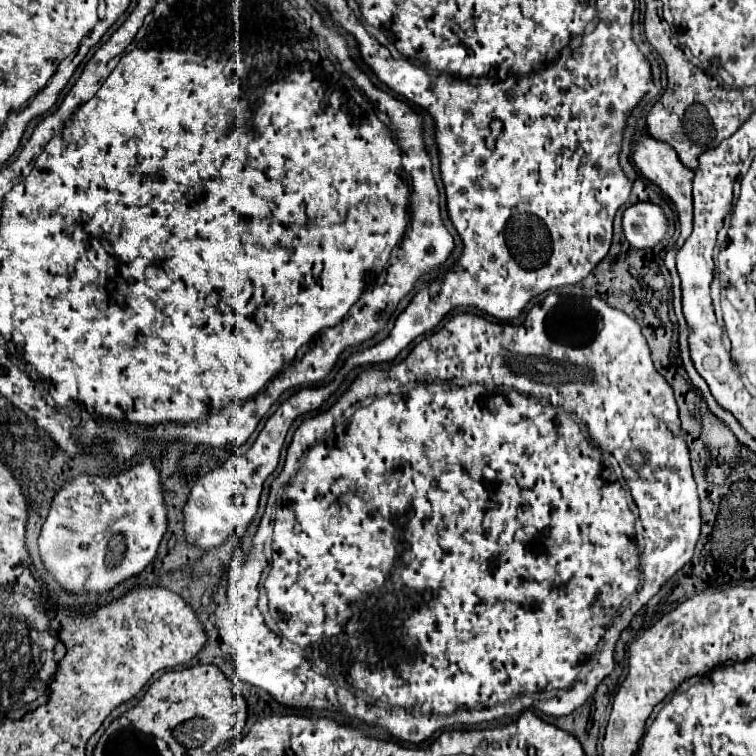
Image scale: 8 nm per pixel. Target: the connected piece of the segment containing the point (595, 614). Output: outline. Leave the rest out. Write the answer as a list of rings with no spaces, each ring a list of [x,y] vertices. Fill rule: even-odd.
[[[549,294],[549,296],[547,296],[547,304],[545,304],[545,308],[543,308],[543,306],[533,306],[533,308],[531,308],[531,310],[529,310],[529,314],[527,314],[527,318],[525,318],[525,322],[523,322],[523,324],[519,324],[519,326],[517,326],[517,324],[509,324],[509,322],[489,322],[489,320],[485,320],[485,318],[481,318],[481,316],[473,316],[473,314],[457,314],[457,316],[453,316],[453,318],[451,318],[451,320],[449,320],[449,322],[447,322],[447,324],[445,324],[445,326],[443,326],[443,328],[441,328],[441,330],[439,330],[439,332],[435,332],[435,334],[431,334],[431,336],[427,336],[427,337],[426,337],[426,338],[425,338],[425,339],[424,339],[424,340],[422,340],[422,341],[421,341],[421,342],[420,342],[420,343],[419,343],[419,344],[418,344],[418,345],[416,345],[416,346],[415,346],[415,347],[414,347],[414,348],[413,348],[413,349],[412,349],[412,350],[411,350],[411,352],[410,352],[410,353],[409,353],[409,355],[408,355],[408,356],[407,356],[407,357],[406,357],[406,358],[405,358],[405,359],[404,359],[404,360],[403,360],[403,362],[399,362],[399,364],[397,364],[397,366],[393,366],[393,368],[391,368],[391,370],[365,370],[365,372],[361,372],[361,374],[359,374],[359,376],[357,376],[357,378],[355,378],[355,382],[353,382],[353,384],[351,384],[351,388],[349,388],[349,390],[347,390],[347,392],[345,392],[345,394],[343,394],[343,396],[341,396],[341,398],[339,398],[339,402],[337,402],[337,404],[335,404],[335,406],[333,406],[333,408],[329,408],[329,410],[327,410],[327,412],[323,412],[323,414],[319,414],[319,416],[314,416],[314,417],[312,417],[312,418],[309,418],[309,419],[307,419],[307,420],[305,420],[305,421],[304,421],[304,422],[303,422],[303,423],[302,423],[302,424],[301,424],[301,425],[300,425],[300,426],[299,426],[299,428],[298,428],[298,429],[297,429],[297,430],[296,430],[296,432],[295,432],[295,433],[294,433],[294,436],[293,436],[293,439],[292,439],[292,441],[291,441],[291,443],[290,443],[290,445],[289,445],[289,447],[288,447],[288,450],[287,450],[287,458],[286,458],[286,463],[287,463],[287,464],[286,464],[286,465],[285,465],[285,466],[284,466],[284,468],[283,468],[283,470],[282,470],[282,472],[281,472],[281,473],[280,473],[280,475],[279,475],[279,476],[278,476],[278,477],[277,477],[277,478],[276,478],[276,479],[275,479],[275,480],[274,480],[274,481],[273,481],[273,482],[272,482],[272,484],[271,484],[271,486],[270,486],[270,491],[269,491],[269,497],[268,497],[268,500],[267,500],[267,505],[266,505],[266,509],[265,509],[265,512],[264,512],[264,515],[263,515],[263,516],[262,516],[262,518],[261,518],[261,521],[260,521],[260,524],[259,524],[259,527],[258,527],[258,530],[257,530],[257,532],[256,532],[256,534],[255,534],[255,536],[254,536],[254,538],[253,538],[253,546],[252,546],[252,550],[251,550],[251,552],[249,552],[249,556],[247,556],[247,560],[245,560],[245,564],[243,564],[243,568],[241,568],[241,574],[239,574],[239,580],[237,580],[237,582],[235,582],[235,580],[233,580],[233,582],[231,582],[231,586],[253,586],[253,574],[257,574],[257,590],[259,590],[259,581],[260,581],[260,580],[261,580],[261,577],[262,577],[262,573],[261,573],[261,572],[264,572],[264,570],[265,570],[265,568],[267,568],[267,567],[268,567],[268,565],[269,565],[269,562],[270,562],[270,559],[271,559],[271,556],[272,556],[272,535],[273,535],[273,560],[271,560],[271,572],[269,572],[269,576],[267,576],[267,582],[265,582],[265,590],[267,590],[267,596],[269,596],[269,610],[271,610],[271,616],[273,616],[273,618],[275,618],[275,622],[277,622],[277,626],[279,626],[279,628],[283,628],[283,636],[285,636],[285,638],[287,638],[287,639],[283,639],[283,638],[281,638],[281,636],[277,636],[277,634],[273,634],[273,632],[271,632],[271,630],[269,630],[269,626],[267,626],[267,624],[265,624],[265,620],[263,620],[263,614],[261,614],[261,610],[259,610],[259,608],[255,608],[255,610],[253,610],[253,616],[251,616],[251,614],[245,614],[245,616],[237,616],[237,618],[233,618],[233,620],[241,620],[241,622],[237,622],[237,624],[229,624],[229,626],[223,626],[223,628],[225,628],[225,630],[229,630],[229,644],[231,644],[231,648],[233,648],[233,660],[235,660],[235,666],[237,666],[237,674],[239,674],[239,678],[241,678],[241,680],[243,680],[243,682],[249,682],[249,684],[253,684],[253,686],[259,686],[259,688],[263,688],[263,690],[267,690],[267,692],[269,692],[269,694],[271,694],[271,696],[273,696],[273,698],[275,698],[275,700],[277,700],[277,702],[279,702],[279,704],[283,704],[283,706],[297,706],[297,708],[317,708],[317,710],[325,710],[325,708],[333,708],[333,710],[341,710],[341,712],[347,712],[347,714],[349,714],[349,716],[355,716],[355,718],[361,718],[361,720],[365,720],[365,722],[367,722],[367,724],[377,724],[377,726],[383,726],[383,728],[387,728],[387,730],[389,730],[389,732],[391,732],[391,734],[393,734],[393,736],[395,736],[395,738],[397,738],[397,740],[405,740],[405,742],[411,742],[411,744],[419,744],[419,742],[423,742],[423,740],[427,740],[427,738],[429,738],[429,736],[431,736],[431,734],[433,734],[433,732],[435,732],[435,730],[439,730],[439,728],[443,728],[443,726],[449,726],[449,724],[477,724],[477,722],[489,722],[489,720],[497,720],[497,718],[501,718],[501,716],[507,716],[507,714],[517,714],[517,712],[519,712],[519,710],[525,710],[525,708],[531,708],[531,706],[533,706],[533,708],[537,708],[537,706],[539,706],[539,702],[547,702],[547,714],[551,714],[551,716],[567,716],[567,714],[569,714],[569,712],[573,712],[573,710],[575,710],[575,708],[579,708],[579,706],[581,706],[581,704],[583,704],[583,702],[585,702],[585,700],[587,700],[587,698],[589,698],[589,696],[591,696],[591,694],[593,694],[593,692],[595,692],[595,688],[597,688],[597,684],[599,684],[599,682],[601,682],[601,680],[603,680],[603,678],[605,678],[605,676],[609,676],[609,674],[611,674],[611,672],[613,672],[613,648],[615,648],[615,640],[617,640],[617,636],[619,636],[619,634],[621,634],[621,630],[625,630],[625,628],[627,628],[627,626],[629,626],[629,622],[631,622],[631,618],[633,618],[633,616],[635,616],[635,612],[637,612],[637,610],[639,610],[639,608],[641,608],[641,606],[643,606],[643,604],[647,604],[647,603],[648,603],[648,601],[649,601],[649,598],[651,598],[651,596],[655,596],[655,594],[657,594],[657,592],[659,592],[659,588],[661,588],[661,586],[663,586],[663,584],[665,584],[665,582],[667,582],[667,580],[669,580],[669,578],[671,578],[671,576],[673,576],[673,574],[675,574],[675,572],[677,572],[677,570],[681,570],[681,568],[683,568],[683,566],[685,566],[685,564],[687,564],[687,562],[689,562],[689,560],[691,560],[691,556],[693,556],[693,550],[695,550],[695,544],[697,544],[697,540],[699,540],[699,534],[701,534],[701,516],[699,516],[699,498],[697,498],[697,490],[695,490],[695,480],[693,480],[693,474],[691,474],[691,464],[689,464],[689,452],[687,452],[687,446],[685,446],[685,440],[683,440],[683,432],[681,432],[681,426],[679,426],[679,414],[677,414],[677,404],[675,404],[675,398],[673,398],[673,390],[671,390],[671,386],[669,386],[669,384],[667,384],[667,380],[665,380],[665,378],[663,378],[663,376],[661,376],[661,374],[659,374],[659,372],[657,372],[657,370],[655,370],[655,368],[653,368],[653,362],[651,362],[651,358],[649,358],[649,346],[647,346],[647,342],[645,342],[645,338],[643,338],[643,334],[641,334],[641,328],[639,328],[639,324],[637,324],[637,322],[635,322],[635,320],[633,320],[633,318],[629,318],[629,316],[627,316],[627,314],[625,314],[625,312],[621,312],[621,310],[615,310],[615,308],[611,308],[611,306],[609,306],[609,304],[605,304],[605,302],[603,302],[603,300],[601,300],[601,298],[581,298],[581,296],[557,296],[557,294]],[[302,454],[305,454],[305,456],[303,456],[303,464],[301,464],[301,466],[299,466],[299,470],[297,470],[297,464],[296,464],[296,463],[297,463],[297,461],[298,461],[298,459],[299,459],[299,458],[300,458],[300,457],[301,457],[301,455],[302,455]],[[619,466],[621,466],[621,470],[623,470],[623,478],[625,478],[625,482],[627,482],[627,486],[629,486],[629,490],[631,490],[631,493],[630,493],[630,491],[629,491],[629,490],[626,490],[626,491],[625,491],[625,492],[626,492],[626,494],[621,494],[621,470],[619,470]]]

